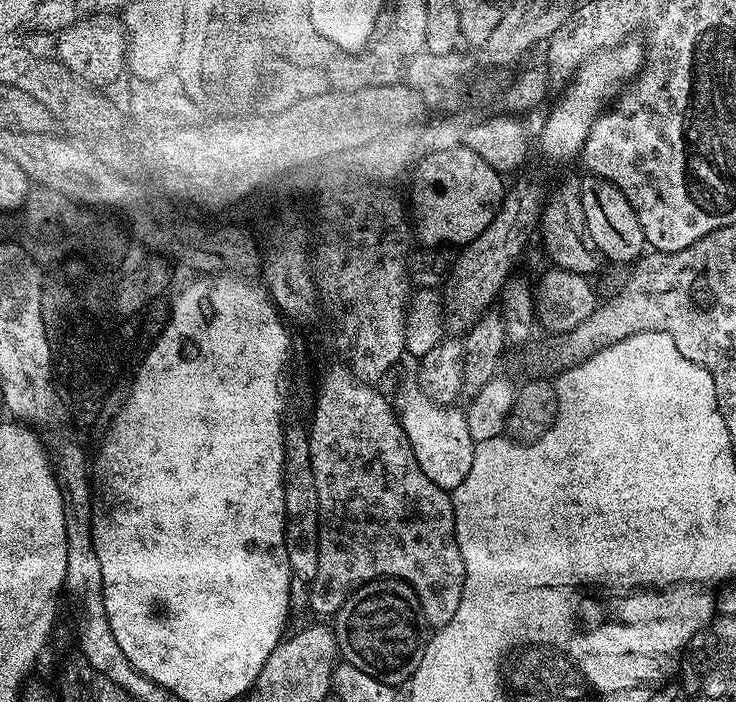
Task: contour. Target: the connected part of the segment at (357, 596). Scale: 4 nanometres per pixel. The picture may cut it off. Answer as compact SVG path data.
M377 578L364 584L346 601L334 617L336 647L349 669L361 672L375 683L389 686L404 686L411 681L418 670L418 662L422 662L422 654L426 643L426 625L420 609L418 598L409 584L391 578Z

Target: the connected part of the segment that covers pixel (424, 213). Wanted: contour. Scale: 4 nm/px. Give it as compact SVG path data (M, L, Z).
M455 147L444 150L441 153L430 154L419 161L416 172L416 189L412 192L412 204L416 207L416 220L414 216L414 228L420 231L420 236L428 246L444 246L440 244L463 245L473 240L496 216L496 209L500 207L506 191L501 173L495 172L474 150L469 148Z

